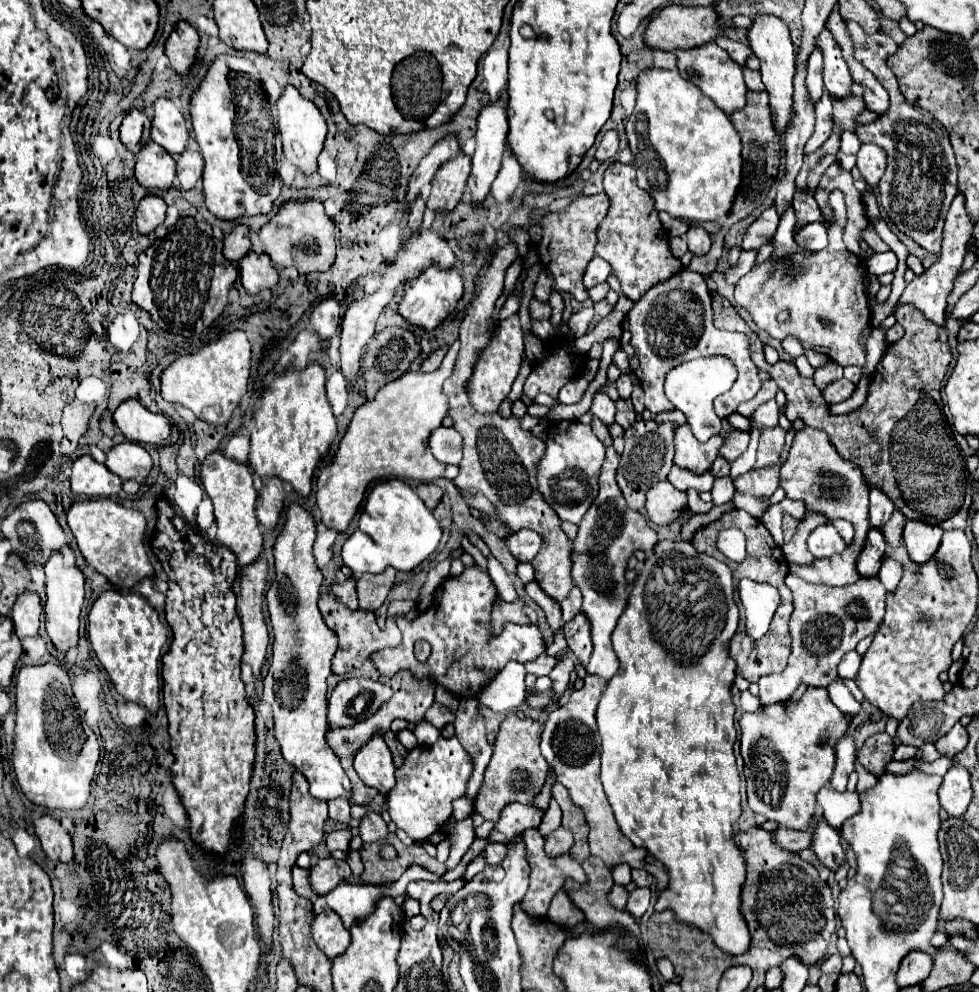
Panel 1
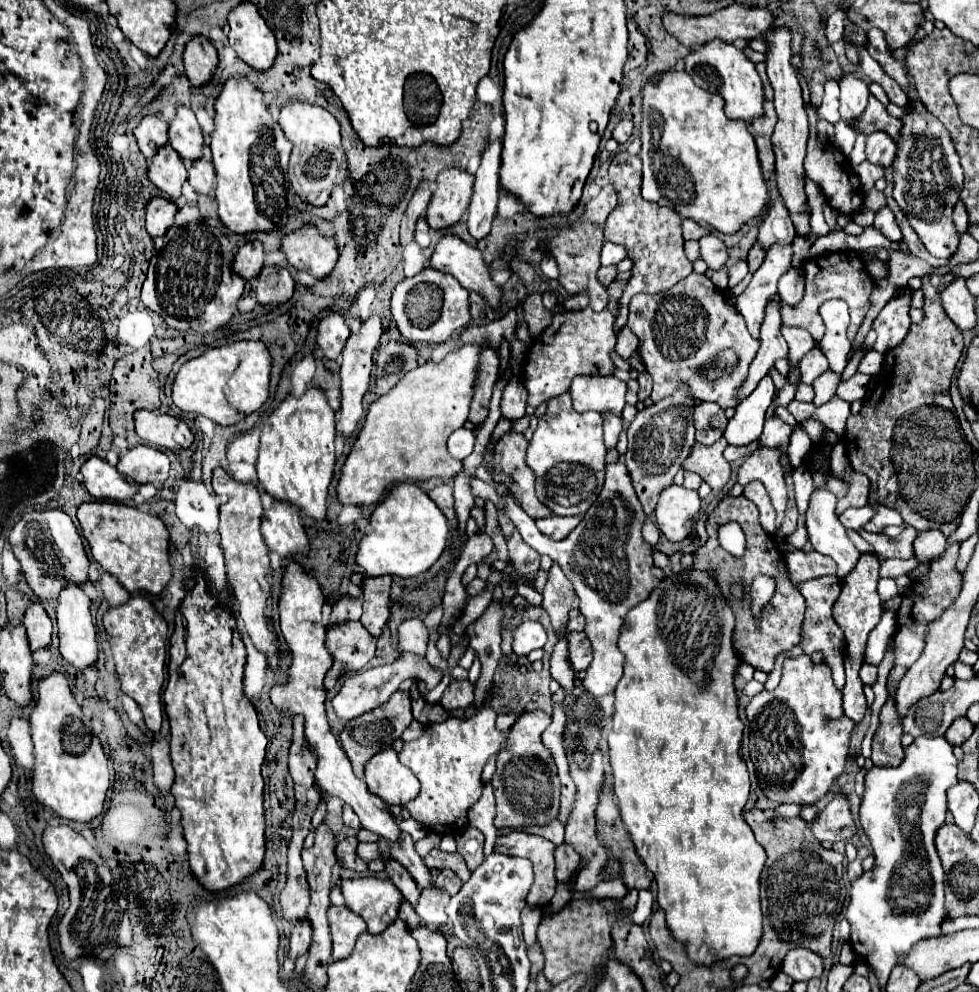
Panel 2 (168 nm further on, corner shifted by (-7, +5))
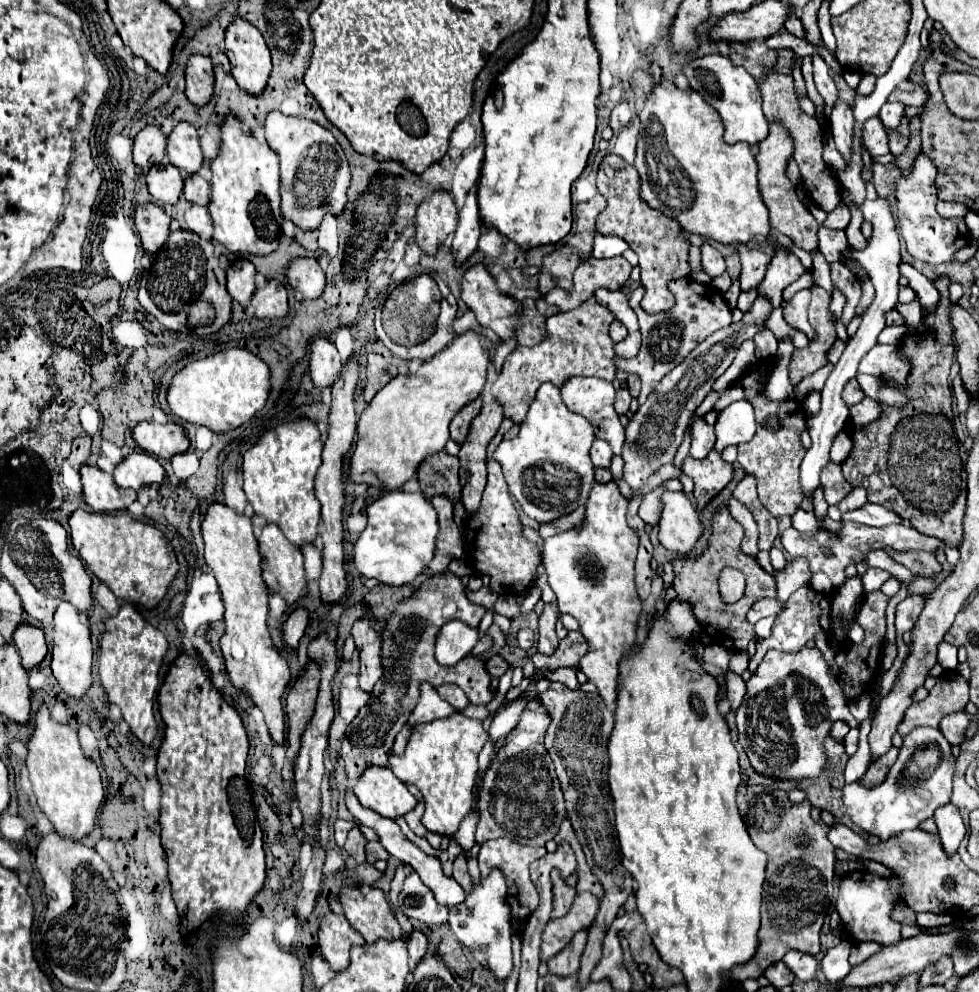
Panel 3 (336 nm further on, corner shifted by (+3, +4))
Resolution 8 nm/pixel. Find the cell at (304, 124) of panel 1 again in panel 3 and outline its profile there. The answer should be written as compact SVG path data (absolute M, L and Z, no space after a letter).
M270 112L266 122L266 142L280 156L280 194L282 214L302 230L320 226L324 214L338 214L346 208L346 190L350 184L348 160L330 130L296 116Z

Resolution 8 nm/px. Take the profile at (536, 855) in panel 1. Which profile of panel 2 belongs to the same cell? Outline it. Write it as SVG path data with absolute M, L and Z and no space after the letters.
M512 831L508 835L498 837L494 851L502 855L526 857L532 861L534 883L528 891L526 901L532 907L546 907L558 883L554 877L554 843L524 831Z

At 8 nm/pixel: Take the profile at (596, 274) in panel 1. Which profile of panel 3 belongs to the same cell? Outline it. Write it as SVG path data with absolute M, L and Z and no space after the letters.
M596 234L592 256L594 258L614 258L614 256L620 256L626 248L628 248L628 244L622 238L618 238L618 236Z

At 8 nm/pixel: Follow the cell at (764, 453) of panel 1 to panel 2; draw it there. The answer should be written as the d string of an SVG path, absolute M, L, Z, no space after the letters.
M754 451L738 471L738 483L748 485L750 481L760 481L766 487L766 493L776 509L776 529L780 529L786 509L786 485L784 485L784 471L778 467L778 451Z

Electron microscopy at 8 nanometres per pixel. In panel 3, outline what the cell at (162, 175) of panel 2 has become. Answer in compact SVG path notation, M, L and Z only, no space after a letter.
M156 164L148 170L146 176L150 196L160 204L174 204L184 188L180 170L172 164Z

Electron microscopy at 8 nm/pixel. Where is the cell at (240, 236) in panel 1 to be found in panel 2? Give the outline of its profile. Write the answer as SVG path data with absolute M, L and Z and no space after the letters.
M250 241L244 247L240 247L240 251L234 257L234 265L232 265L234 273L240 275L248 283L258 279L262 267L264 267L264 251L262 251L260 241Z

